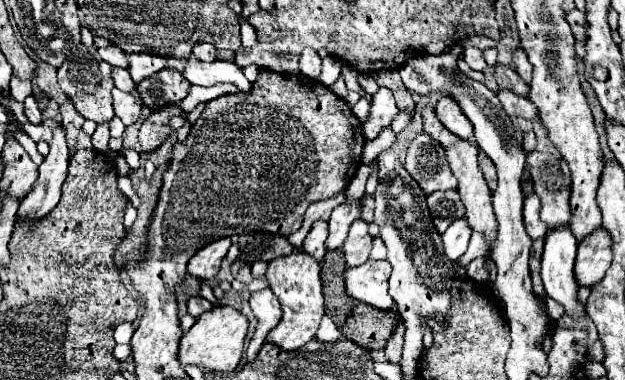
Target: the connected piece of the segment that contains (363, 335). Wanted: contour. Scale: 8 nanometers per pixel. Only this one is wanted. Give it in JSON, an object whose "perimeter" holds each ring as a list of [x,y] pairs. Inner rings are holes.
{"perimeter":[[[358,302],[354,306],[354,310],[350,312],[350,316],[346,318],[340,332],[344,338],[354,340],[362,348],[376,350],[376,348],[386,346],[388,338],[392,336],[394,328],[396,328],[396,318],[398,318],[398,314],[392,310],[382,312],[368,304]]]}

